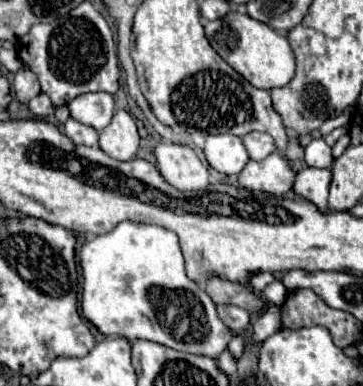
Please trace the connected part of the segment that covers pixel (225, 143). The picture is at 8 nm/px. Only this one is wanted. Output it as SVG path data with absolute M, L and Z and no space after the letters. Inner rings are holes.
M233 134L209 136L203 148L203 154L211 164L211 168L227 176L241 172L241 168L249 162L249 156L245 152L245 146L241 144L241 138Z

